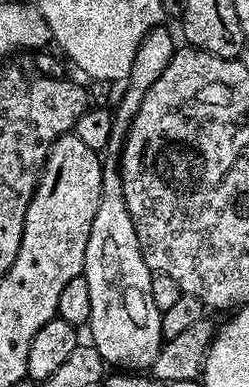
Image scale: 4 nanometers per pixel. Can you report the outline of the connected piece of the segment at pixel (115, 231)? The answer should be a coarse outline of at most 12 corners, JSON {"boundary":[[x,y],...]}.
{"boundary":[[165,26],[116,101],[84,275],[106,365],[152,369],[163,343],[118,157],[175,51]]}

